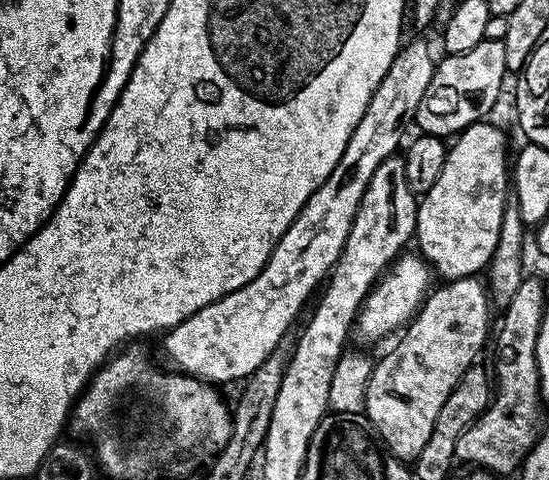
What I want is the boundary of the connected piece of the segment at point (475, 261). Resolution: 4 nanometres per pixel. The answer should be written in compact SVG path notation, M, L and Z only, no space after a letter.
M488 120L475 122L461 134L455 135L454 141L448 146L446 164L438 175L438 180L434 180L434 188L430 188L430 192L419 199L416 208L415 245L420 245L418 250L424 261L439 277L441 274L441 279L444 280L479 275L488 266L493 245L499 236L500 219L496 216L492 218L492 206L488 203L492 198L492 166L507 167L510 154L508 158L508 142L504 139L503 132L490 123Z

